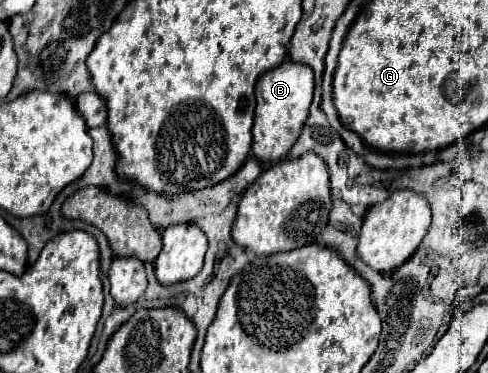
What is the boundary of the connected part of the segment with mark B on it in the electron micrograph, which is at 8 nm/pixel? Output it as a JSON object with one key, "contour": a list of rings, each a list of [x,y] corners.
{"contour":[[[285,60],[281,66],[265,72],[255,88],[257,108],[253,124],[253,156],[259,162],[277,162],[287,158],[291,146],[301,134],[301,128],[309,116],[309,104],[313,98],[313,70],[305,64]]]}

